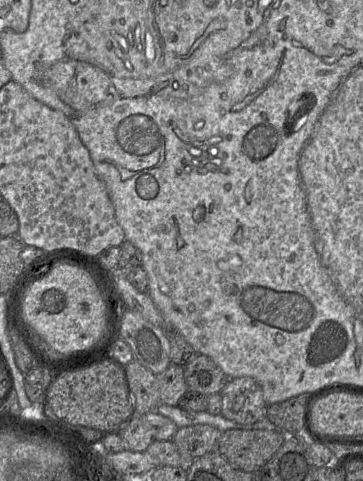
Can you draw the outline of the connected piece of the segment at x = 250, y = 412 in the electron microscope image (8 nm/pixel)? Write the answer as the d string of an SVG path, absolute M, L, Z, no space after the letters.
M249 376L230 378L219 392L221 415L239 424L253 424L266 417L267 403L258 382Z

